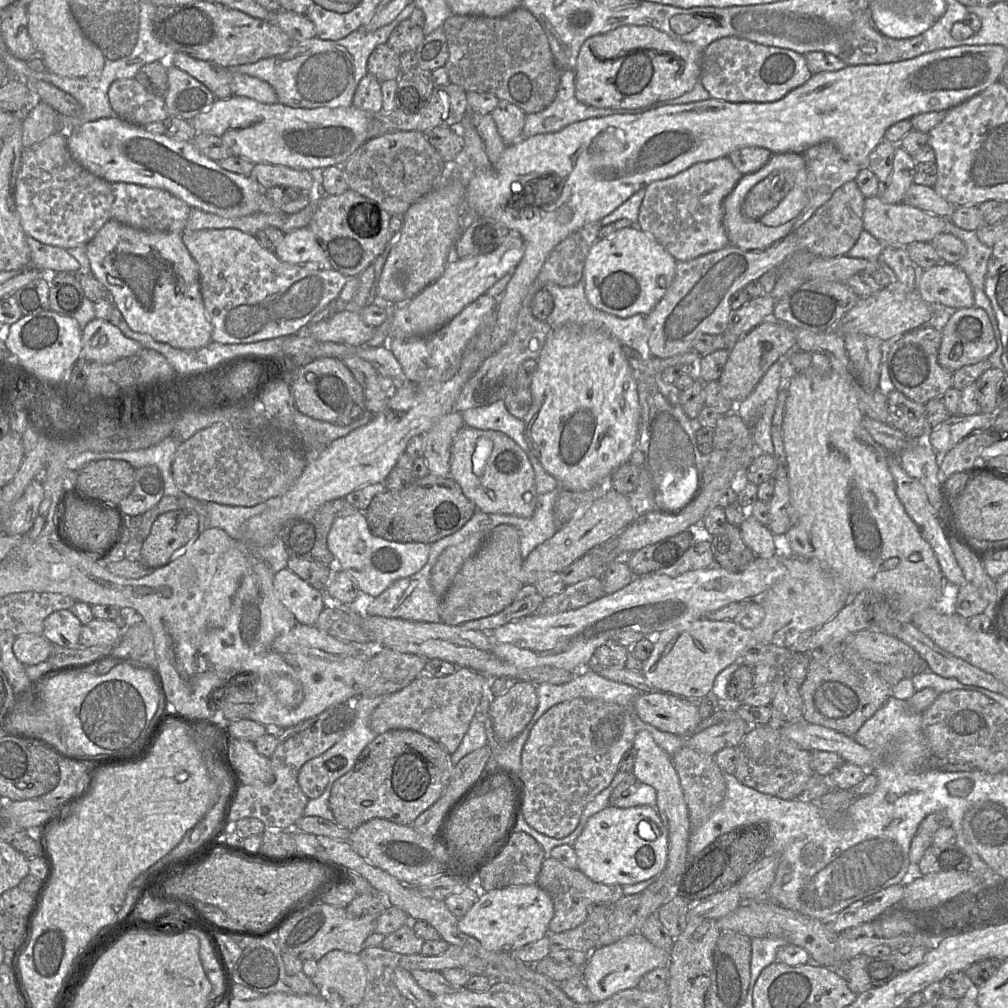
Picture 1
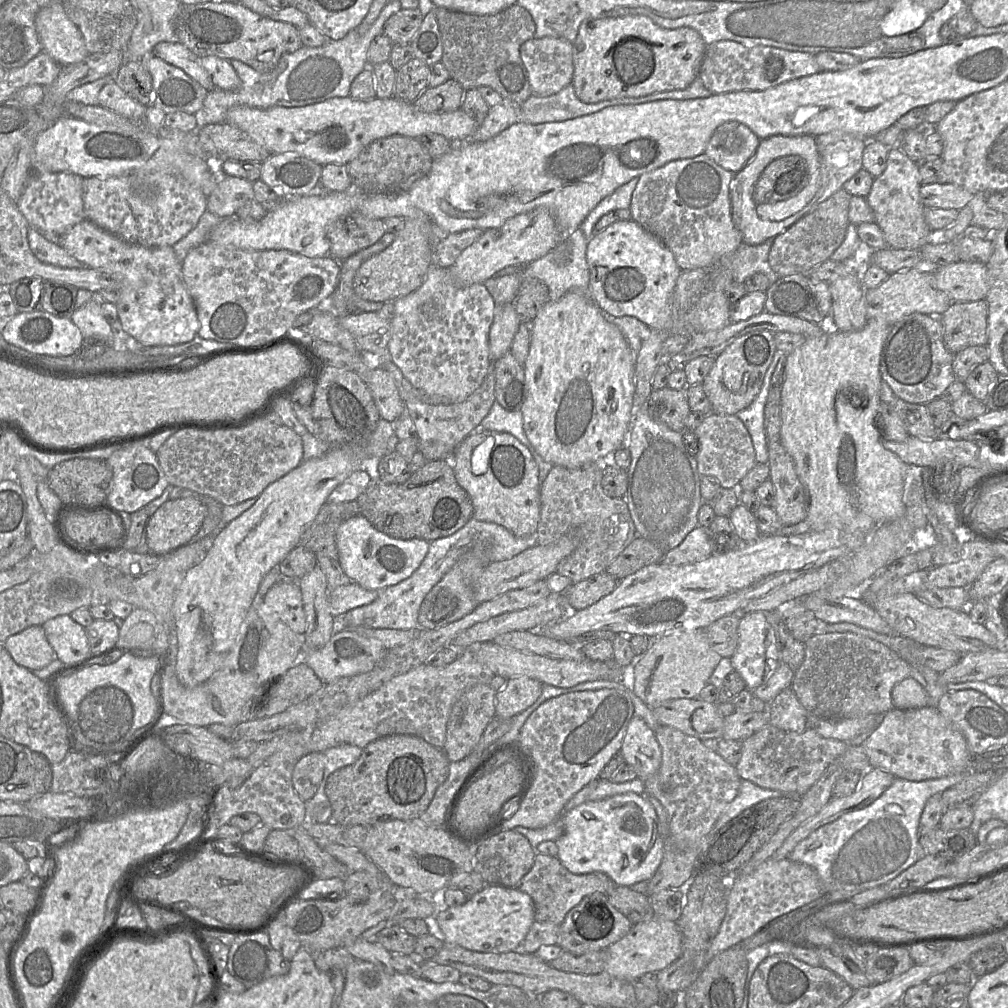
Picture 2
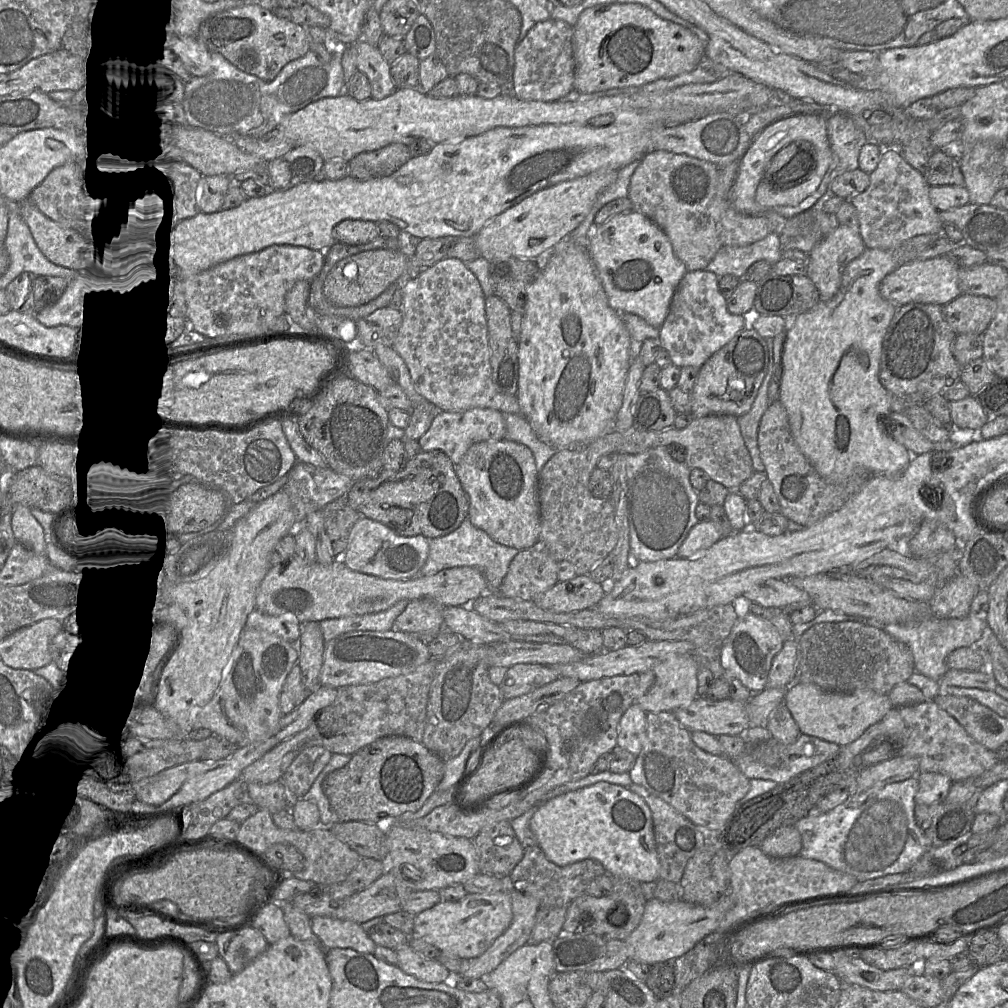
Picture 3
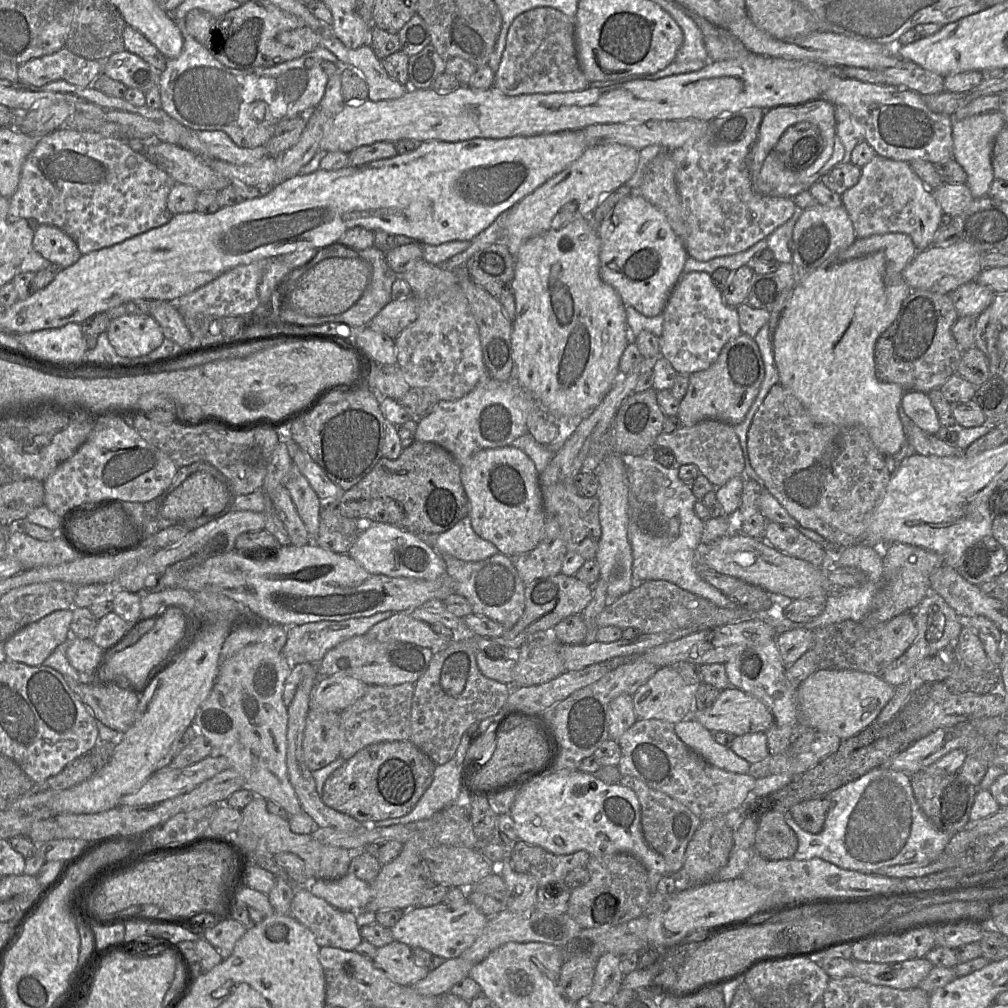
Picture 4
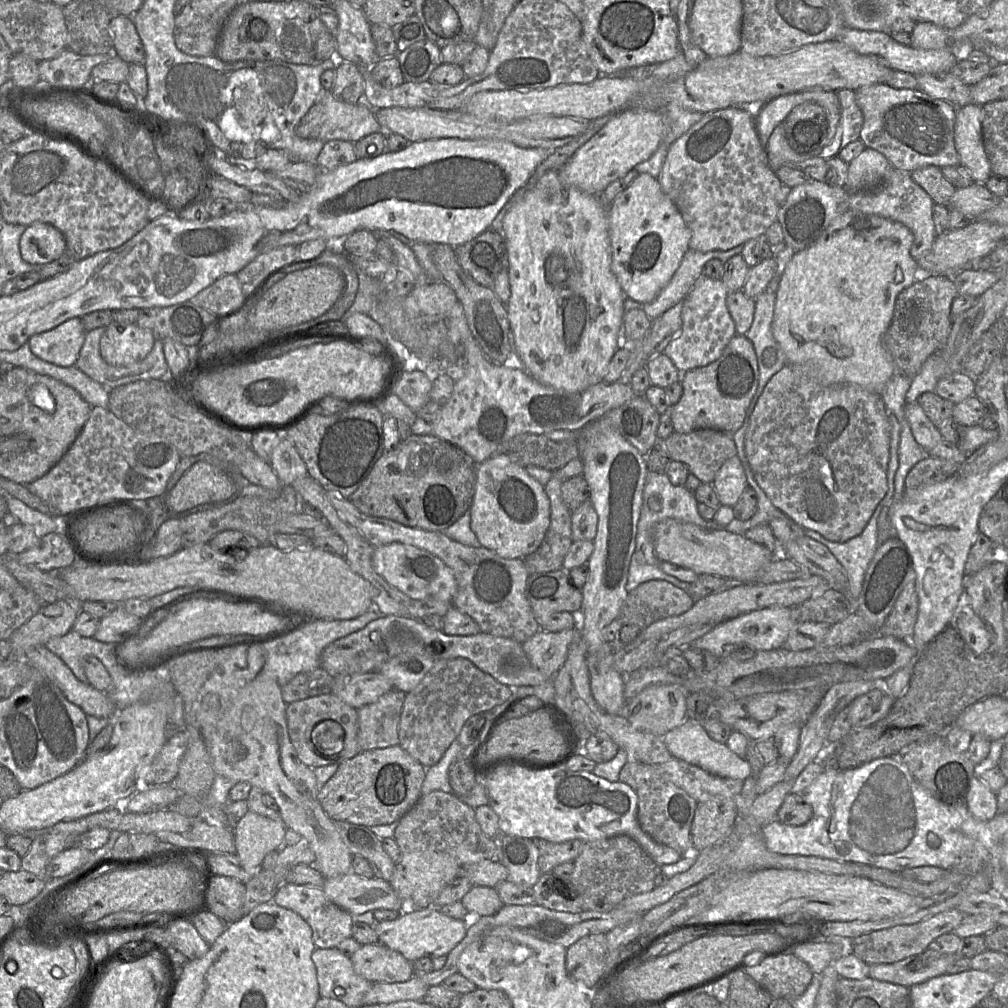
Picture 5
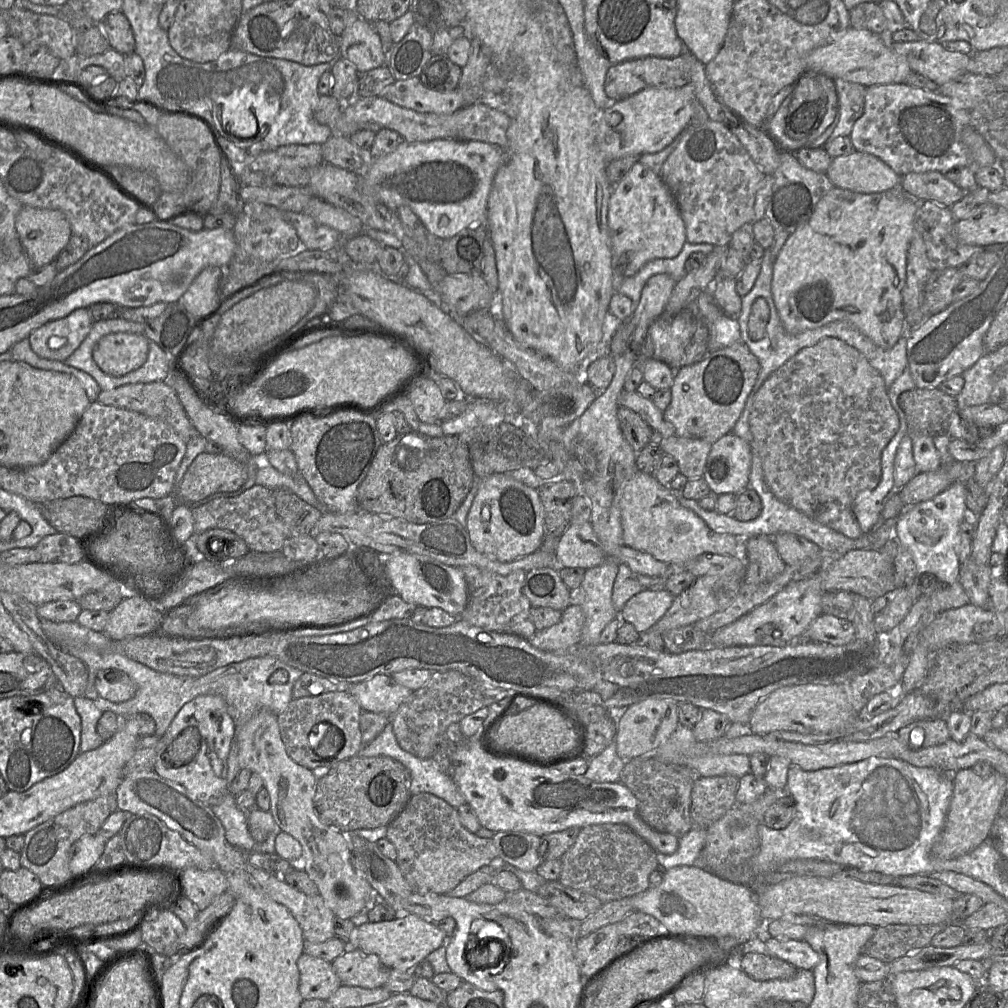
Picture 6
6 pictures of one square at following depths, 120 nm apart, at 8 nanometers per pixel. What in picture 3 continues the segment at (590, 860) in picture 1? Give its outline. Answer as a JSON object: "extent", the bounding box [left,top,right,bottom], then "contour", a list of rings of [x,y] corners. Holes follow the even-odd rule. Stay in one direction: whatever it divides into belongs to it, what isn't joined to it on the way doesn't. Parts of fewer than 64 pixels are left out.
{"extent":[529,782,660,882],"contour":[[[597,782],[550,798],[534,809],[529,827],[538,847],[558,866],[594,859],[604,866],[607,874],[639,882],[660,879],[651,810],[640,796],[626,787]]]}

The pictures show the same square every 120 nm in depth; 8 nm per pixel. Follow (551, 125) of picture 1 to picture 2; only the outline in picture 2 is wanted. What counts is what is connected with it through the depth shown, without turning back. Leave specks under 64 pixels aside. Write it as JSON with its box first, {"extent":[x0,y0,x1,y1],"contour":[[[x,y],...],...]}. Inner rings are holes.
{"extent":[520,83,634,124],"contour":[[[572,83],[550,96],[530,96],[520,107],[520,121],[541,124],[565,121],[600,111],[610,106],[634,103],[634,97],[585,103],[575,94]]]}

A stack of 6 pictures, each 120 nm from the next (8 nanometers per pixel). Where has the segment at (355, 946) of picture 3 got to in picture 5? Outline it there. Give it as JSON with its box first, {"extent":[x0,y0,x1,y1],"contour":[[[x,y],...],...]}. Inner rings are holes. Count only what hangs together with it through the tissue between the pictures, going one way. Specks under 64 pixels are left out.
{"extent":[272,883,354,948],"contour":[[[285,883],[277,889],[272,901],[293,910],[310,925],[316,947],[337,948],[343,940],[352,937],[354,916],[333,903],[321,888]]]}

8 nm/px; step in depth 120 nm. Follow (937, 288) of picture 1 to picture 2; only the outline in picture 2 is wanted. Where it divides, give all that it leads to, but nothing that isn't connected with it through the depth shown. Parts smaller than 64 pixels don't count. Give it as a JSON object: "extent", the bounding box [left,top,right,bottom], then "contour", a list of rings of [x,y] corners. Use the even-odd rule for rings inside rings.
{"extent":[934,262,989,302],"contour":[[[977,262],[953,263],[934,270],[937,287],[945,292],[952,302],[973,302],[985,300],[989,291],[987,266]]]}

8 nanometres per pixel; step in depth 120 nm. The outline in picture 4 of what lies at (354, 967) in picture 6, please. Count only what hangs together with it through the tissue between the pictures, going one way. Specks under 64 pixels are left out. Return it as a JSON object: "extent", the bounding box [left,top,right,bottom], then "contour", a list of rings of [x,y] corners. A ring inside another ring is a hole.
{"extent":[373,940,431,986],"contour":[[[396,940],[378,948],[373,962],[393,982],[403,986],[414,985],[431,971],[416,961],[410,946]]]}

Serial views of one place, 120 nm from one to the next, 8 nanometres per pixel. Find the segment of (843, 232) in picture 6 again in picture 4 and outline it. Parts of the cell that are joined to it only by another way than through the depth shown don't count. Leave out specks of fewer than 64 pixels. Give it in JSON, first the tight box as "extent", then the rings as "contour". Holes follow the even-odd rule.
{"extent":[772,233,918,459],"contour":[[[887,233],[887,234],[881,234],[881,235],[872,235],[867,238],[857,238],[855,242],[848,247],[845,250],[842,250],[838,253],[836,253],[834,256],[832,256],[830,259],[828,259],[820,268],[807,273],[807,274],[801,274],[799,273],[799,280],[796,283],[789,299],[785,302],[785,308],[781,315],[781,318],[778,322],[778,325],[776,329],[773,332],[772,337],[772,350],[774,354],[775,364],[778,370],[779,374],[779,383],[785,387],[787,390],[789,390],[795,397],[799,399],[799,401],[802,403],[802,405],[805,407],[805,409],[808,411],[809,415],[813,419],[813,421],[819,425],[828,425],[828,426],[836,426],[841,428],[847,428],[847,427],[853,427],[853,426],[863,426],[866,431],[868,432],[869,437],[871,438],[873,444],[875,447],[879,450],[880,453],[882,453],[885,457],[888,459],[894,457],[897,455],[906,444],[906,434],[904,431],[904,427],[901,423],[901,420],[899,419],[899,406],[901,405],[902,396],[904,394],[904,389],[896,383],[887,383],[880,381],[876,376],[876,368],[875,368],[875,344],[879,336],[893,323],[893,321],[896,319],[898,312],[901,308],[901,304],[903,300],[909,295],[909,293],[912,291],[911,287],[907,284],[903,277],[903,271],[906,268],[906,266],[912,261],[912,259],[915,257],[915,255],[918,253],[918,250],[916,249],[912,238],[903,233]]]}

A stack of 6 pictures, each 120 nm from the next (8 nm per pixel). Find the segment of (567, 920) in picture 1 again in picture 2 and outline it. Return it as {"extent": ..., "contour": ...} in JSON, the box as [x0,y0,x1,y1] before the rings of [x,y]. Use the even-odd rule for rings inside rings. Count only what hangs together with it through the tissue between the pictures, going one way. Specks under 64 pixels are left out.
{"extent":[517,852,617,925],"contour":[[[537,852],[532,868],[522,878],[517,888],[532,898],[535,920],[560,925],[567,913],[577,906],[585,896],[596,892],[607,895],[613,891],[615,885],[617,884],[605,873],[574,874],[565,868],[557,857]]]}

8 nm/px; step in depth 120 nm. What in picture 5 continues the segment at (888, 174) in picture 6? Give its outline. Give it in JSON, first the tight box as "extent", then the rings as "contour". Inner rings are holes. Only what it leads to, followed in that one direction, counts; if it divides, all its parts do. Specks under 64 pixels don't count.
{"extent":[844,147,894,192],"contour":[[[866,147],[861,154],[848,163],[848,173],[844,188],[857,192],[878,184],[894,168],[880,152]]]}

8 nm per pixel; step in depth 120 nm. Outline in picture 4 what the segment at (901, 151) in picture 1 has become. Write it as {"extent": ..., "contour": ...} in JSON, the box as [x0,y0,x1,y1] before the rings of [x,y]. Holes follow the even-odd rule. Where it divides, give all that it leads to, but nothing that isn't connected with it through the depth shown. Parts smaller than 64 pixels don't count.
{"extent":[842,155,943,251],"contour":[[[876,155],[861,168],[857,184],[842,195],[857,238],[887,233],[909,235],[918,251],[929,248],[940,229],[943,214],[932,190],[914,173],[909,163]]]}

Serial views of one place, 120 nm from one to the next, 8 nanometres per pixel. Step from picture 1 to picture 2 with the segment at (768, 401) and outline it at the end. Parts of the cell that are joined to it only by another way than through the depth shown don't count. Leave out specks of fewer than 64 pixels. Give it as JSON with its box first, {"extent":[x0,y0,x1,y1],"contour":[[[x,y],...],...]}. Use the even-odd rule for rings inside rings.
{"extent":[735,350,783,463],"contour":[[[776,350],[765,373],[763,384],[758,395],[747,408],[735,414],[744,423],[751,436],[757,463],[768,463],[769,459],[767,448],[768,440],[764,429],[764,409],[772,374],[783,355],[782,351]]]}

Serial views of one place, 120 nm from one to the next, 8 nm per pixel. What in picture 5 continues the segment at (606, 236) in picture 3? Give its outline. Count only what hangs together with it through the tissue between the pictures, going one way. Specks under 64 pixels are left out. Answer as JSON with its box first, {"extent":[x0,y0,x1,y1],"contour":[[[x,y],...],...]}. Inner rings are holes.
{"extent":[608,173,691,303],"contour":[[[639,173],[633,182],[617,195],[608,209],[611,241],[611,269],[626,298],[640,303],[652,302],[669,283],[689,249],[691,231],[674,202],[662,190],[658,178]]]}

